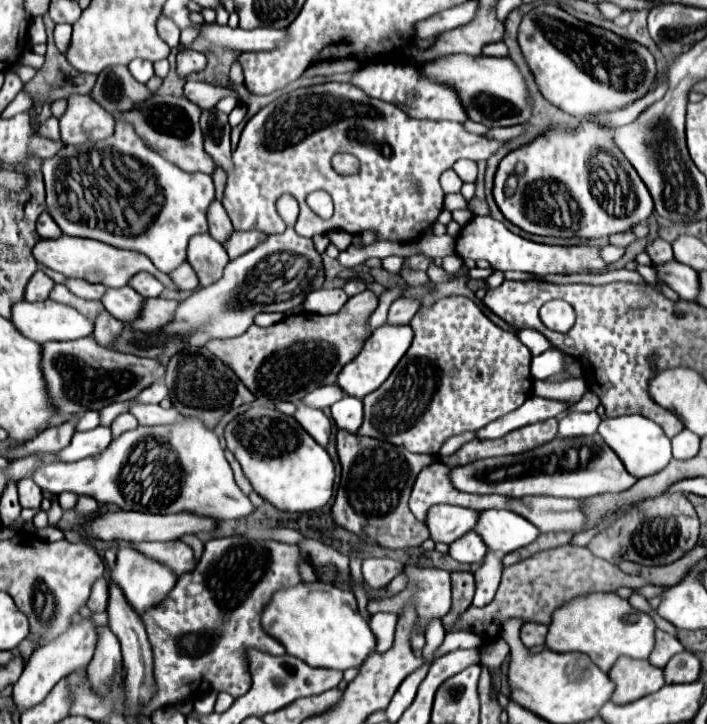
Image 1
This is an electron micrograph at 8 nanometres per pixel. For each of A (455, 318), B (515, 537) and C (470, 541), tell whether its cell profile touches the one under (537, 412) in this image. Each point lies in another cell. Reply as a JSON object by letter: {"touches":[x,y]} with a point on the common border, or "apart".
{"A":{"touches":[506,414]},"B":"apart","C":"apart"}

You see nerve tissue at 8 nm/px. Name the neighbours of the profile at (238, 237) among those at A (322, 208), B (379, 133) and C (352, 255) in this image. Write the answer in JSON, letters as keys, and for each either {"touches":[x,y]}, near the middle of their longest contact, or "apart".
{"A":"apart","B":{"touches":[249,229]},"C":"apart"}

